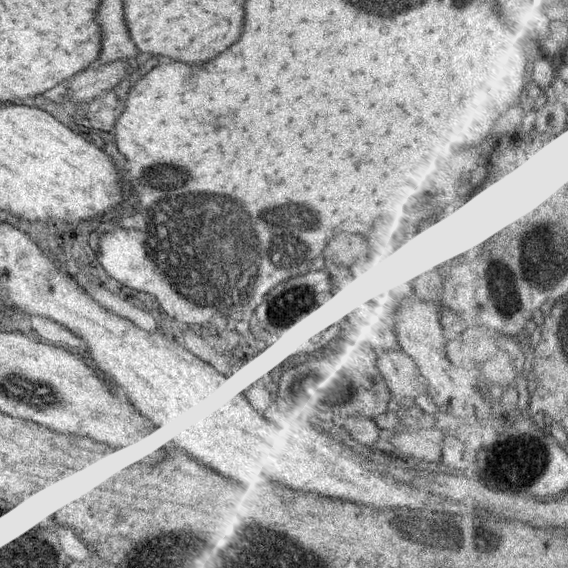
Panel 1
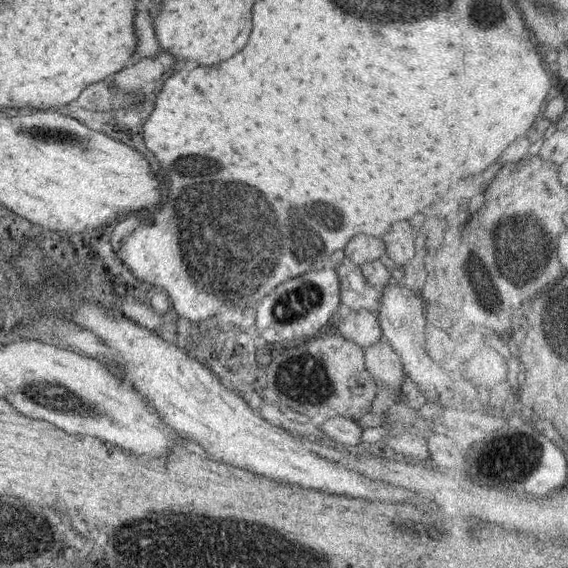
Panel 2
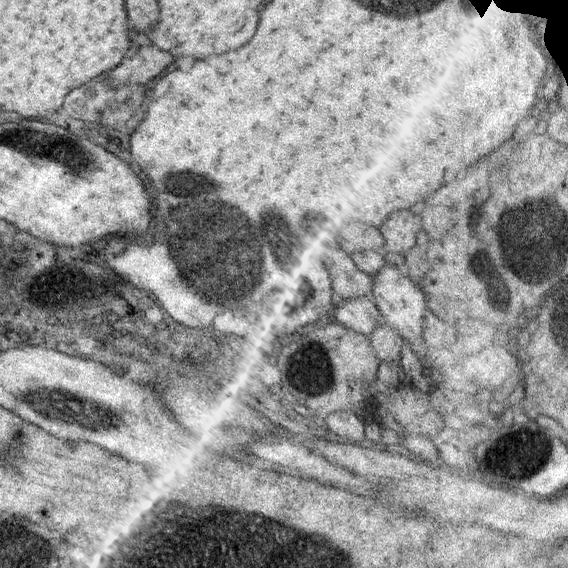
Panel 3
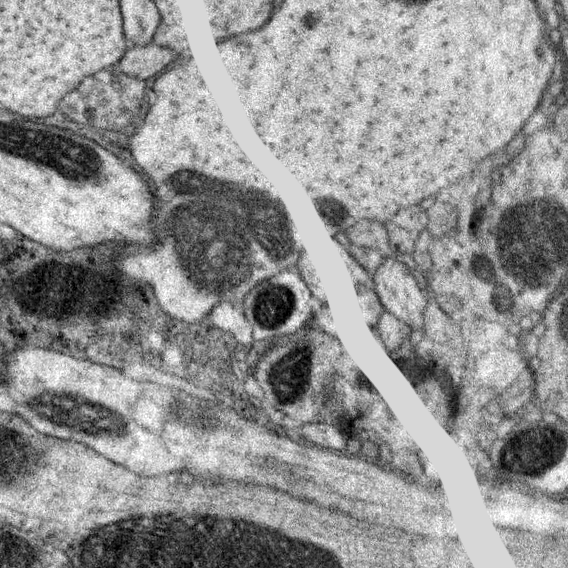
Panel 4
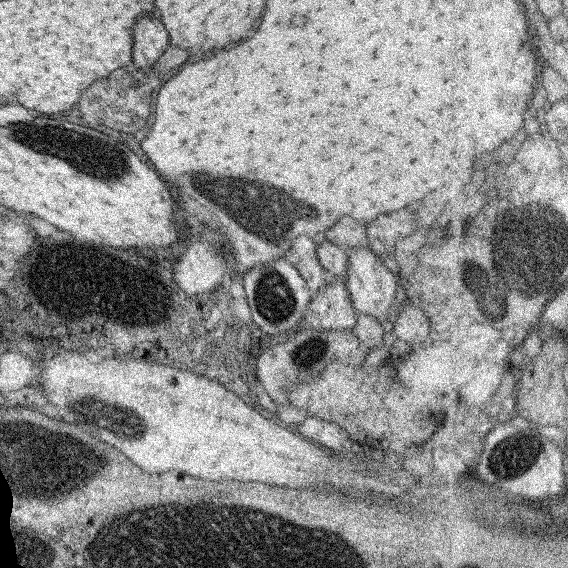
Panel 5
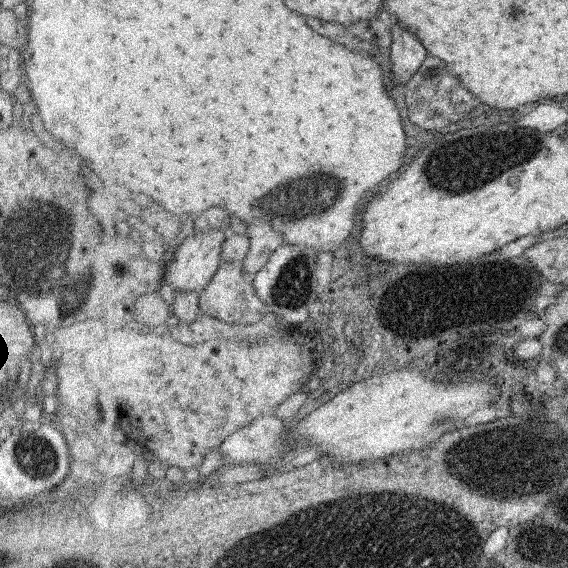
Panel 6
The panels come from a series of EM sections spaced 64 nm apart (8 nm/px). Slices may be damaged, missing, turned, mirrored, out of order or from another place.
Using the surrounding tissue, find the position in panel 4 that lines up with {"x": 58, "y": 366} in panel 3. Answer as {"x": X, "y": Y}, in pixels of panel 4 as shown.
{"x": 51, "y": 366}

